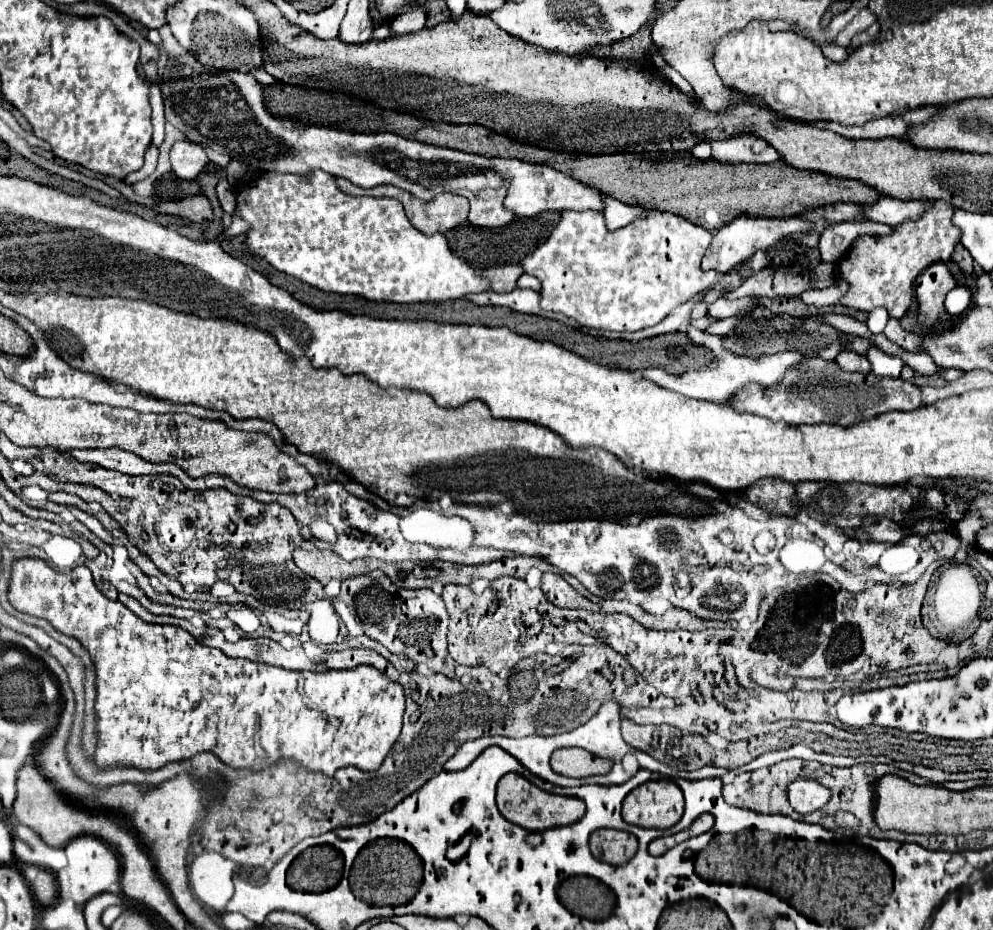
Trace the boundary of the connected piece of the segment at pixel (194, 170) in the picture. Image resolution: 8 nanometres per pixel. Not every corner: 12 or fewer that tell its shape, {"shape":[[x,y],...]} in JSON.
{"shape":[[176,141],[170,163],[180,179],[196,179],[208,165],[206,151]]}

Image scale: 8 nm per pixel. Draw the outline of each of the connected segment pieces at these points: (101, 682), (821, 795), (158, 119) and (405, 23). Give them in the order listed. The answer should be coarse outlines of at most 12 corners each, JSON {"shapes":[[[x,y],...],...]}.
{"shapes":[[[10,567],[8,601],[90,653],[98,769],[210,751],[376,771],[404,689],[370,665],[230,659]],[[812,779],[788,785],[796,813],[812,813],[830,801],[830,789]],[[150,85],[152,143],[164,141],[164,103],[158,85]],[[410,9],[398,15],[390,29],[394,35],[424,29],[426,9]]]}

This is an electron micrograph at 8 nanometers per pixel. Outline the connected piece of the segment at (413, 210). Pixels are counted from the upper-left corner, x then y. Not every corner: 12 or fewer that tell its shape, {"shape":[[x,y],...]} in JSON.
{"shape":[[336,179],[342,193],[392,197],[408,221],[426,235],[464,223],[468,199],[440,193],[432,201],[398,187],[372,189]]}

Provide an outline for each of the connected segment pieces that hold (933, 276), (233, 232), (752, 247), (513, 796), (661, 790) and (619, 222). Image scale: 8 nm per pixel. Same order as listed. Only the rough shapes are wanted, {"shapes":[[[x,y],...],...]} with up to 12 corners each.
{"shapes":[[[944,263],[916,279],[918,321],[934,327],[952,319],[944,299],[958,281]],[[234,215],[230,227],[224,230],[225,239],[245,234],[250,225]],[[738,217],[714,233],[702,269],[728,273],[810,231],[802,217]],[[516,773],[500,779],[496,801],[528,831],[576,823],[578,797],[546,793]],[[674,781],[636,787],[622,807],[630,825],[668,829],[684,813]],[[606,197],[604,219],[608,231],[616,231],[646,217],[642,207],[630,207]]]}

